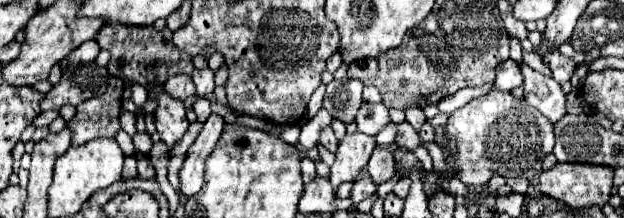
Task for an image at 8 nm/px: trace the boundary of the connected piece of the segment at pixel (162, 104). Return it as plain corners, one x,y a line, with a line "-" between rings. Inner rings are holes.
164,84
150,88
148,98
158,100
158,106
154,110
154,124
160,134
160,140
166,142
168,148
172,148
174,142
180,140
190,126
190,122
186,120
186,106
182,100
172,100
172,96
164,92

